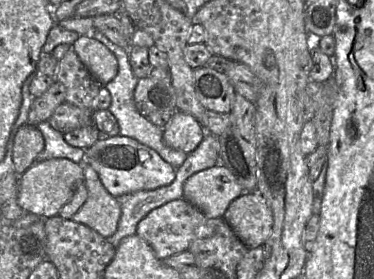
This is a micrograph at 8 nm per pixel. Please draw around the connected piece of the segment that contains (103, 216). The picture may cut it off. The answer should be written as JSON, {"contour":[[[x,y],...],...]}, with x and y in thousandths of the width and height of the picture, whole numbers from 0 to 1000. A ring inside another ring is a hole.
{"contour":[[[233,581],[214,584],[227,627],[235,710],[190,789],[225,803],[281,853],[299,846],[324,778],[324,738],[267,645],[262,620]]]}

